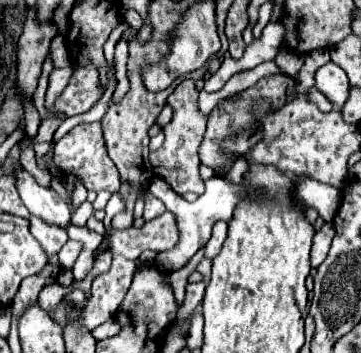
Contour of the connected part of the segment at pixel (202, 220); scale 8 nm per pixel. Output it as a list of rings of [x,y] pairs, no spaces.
[[[211,177],[211,179],[207,179],[207,181],[205,181],[205,193],[203,193],[197,201],[193,201],[193,203],[189,203],[189,201],[181,199],[179,195],[175,195],[175,193],[171,191],[171,187],[167,187],[167,183],[163,183],[163,179],[153,179],[149,191],[151,191],[157,199],[161,199],[161,201],[165,203],[165,207],[175,215],[177,229],[179,229],[179,241],[177,241],[177,245],[175,245],[173,249],[169,249],[169,251],[159,253],[157,259],[155,259],[155,267],[157,267],[161,273],[173,273],[173,271],[179,271],[181,267],[185,267],[185,265],[189,263],[189,259],[191,259],[201,247],[205,247],[205,243],[207,243],[209,237],[211,237],[213,225],[215,225],[217,221],[221,221],[221,219],[223,219],[223,221],[229,221],[231,215],[233,215],[235,203],[237,203],[239,199],[243,199],[243,195],[247,195],[247,187],[245,187],[243,183],[233,185],[233,183],[229,183],[225,177]]]

